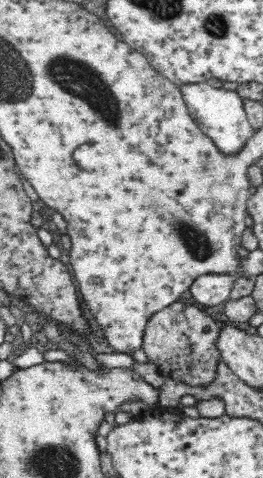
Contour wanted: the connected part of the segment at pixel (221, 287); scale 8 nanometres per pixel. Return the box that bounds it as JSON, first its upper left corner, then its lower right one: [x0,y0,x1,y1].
[189,275,234,308]

